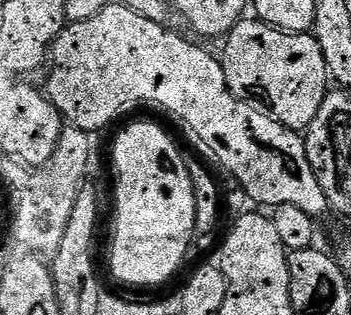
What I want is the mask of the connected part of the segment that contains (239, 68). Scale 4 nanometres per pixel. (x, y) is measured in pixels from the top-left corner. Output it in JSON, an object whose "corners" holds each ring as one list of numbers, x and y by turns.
{"corners":[[243,20,225,35,225,42,220,61,232,93,261,104,290,130,309,130,312,120,316,120,316,112,320,112,320,104,326,99,326,82,331,81,324,52,320,52,313,33,289,34,266,22]]}

